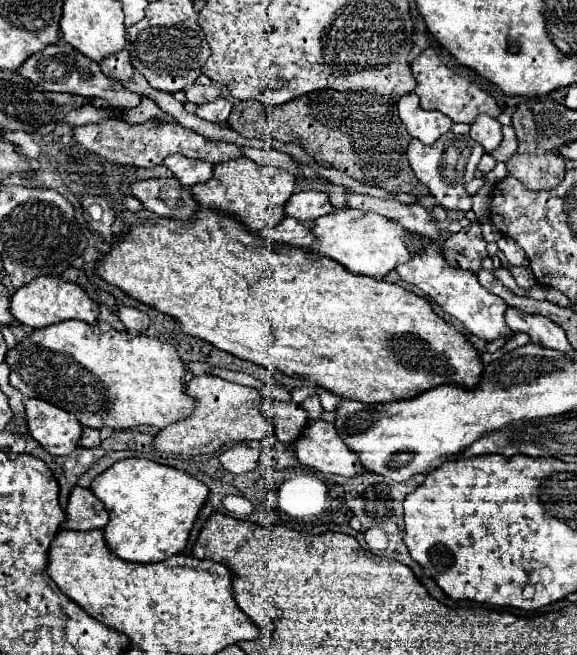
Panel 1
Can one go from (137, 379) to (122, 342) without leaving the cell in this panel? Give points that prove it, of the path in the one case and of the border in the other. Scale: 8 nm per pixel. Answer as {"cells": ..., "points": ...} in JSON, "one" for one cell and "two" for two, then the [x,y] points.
{"cells":"one","points":[[127,369]]}

